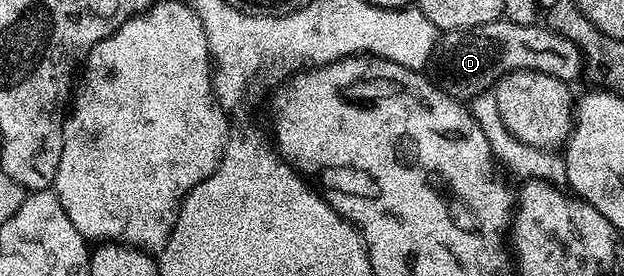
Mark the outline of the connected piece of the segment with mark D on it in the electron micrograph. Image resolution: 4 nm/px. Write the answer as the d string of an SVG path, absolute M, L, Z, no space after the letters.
M506 23L504 27L498 30L497 36L489 32L493 30L458 32L450 35L446 44L444 41L440 45L435 56L438 76L436 79L456 100L469 102L472 96L477 96L480 92L488 93L502 76L512 71L542 72L566 82L574 82L573 80L583 76L585 58L581 55L579 46L575 46L575 42L555 34L540 23Z

